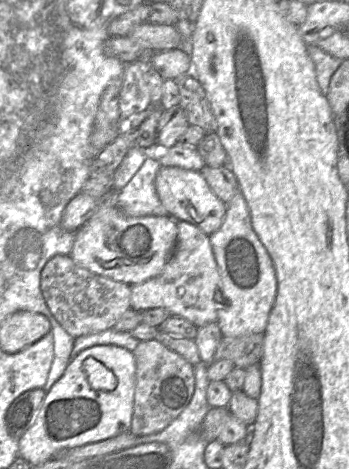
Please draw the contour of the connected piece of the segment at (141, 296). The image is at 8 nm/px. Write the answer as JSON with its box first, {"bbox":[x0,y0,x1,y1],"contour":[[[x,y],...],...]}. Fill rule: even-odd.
{"bbox":[131,221,221,327],"contour":[[[176,221],[177,243],[172,256],[158,276],[131,286],[131,308],[137,311],[164,308],[171,316],[182,317],[202,327],[217,322],[219,303],[215,295],[221,289],[221,278],[209,236],[186,221]]]}

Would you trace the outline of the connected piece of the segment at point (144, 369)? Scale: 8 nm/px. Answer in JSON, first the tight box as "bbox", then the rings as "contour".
{"bbox":[130,339,195,437],"contour":[[[155,339],[140,341],[133,354],[136,386],[130,432],[139,437],[162,431],[189,404],[195,390],[195,366]]]}

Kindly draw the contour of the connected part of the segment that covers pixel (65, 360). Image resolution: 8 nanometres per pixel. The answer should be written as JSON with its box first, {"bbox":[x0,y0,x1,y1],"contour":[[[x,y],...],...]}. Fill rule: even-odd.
{"bbox":[43,317,75,393],"contour":[[[55,317],[52,318],[56,322],[51,325],[51,331],[54,337],[54,358],[48,379],[43,387],[46,393],[48,393],[55,382],[63,376],[71,360],[71,353],[75,340],[75,338],[61,326]]]}

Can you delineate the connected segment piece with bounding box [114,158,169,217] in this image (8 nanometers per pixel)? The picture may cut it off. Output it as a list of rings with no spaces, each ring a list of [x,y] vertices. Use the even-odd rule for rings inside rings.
[[[147,158],[129,183],[114,192],[114,204],[132,217],[169,216],[155,188],[155,178],[160,168],[158,160]]]

